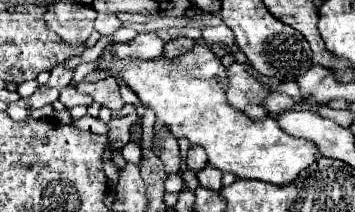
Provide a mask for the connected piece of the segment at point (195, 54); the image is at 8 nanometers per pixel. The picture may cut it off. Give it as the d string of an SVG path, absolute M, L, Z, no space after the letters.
M196 45L176 61L164 57L150 61L138 57L114 59L110 49L106 49L100 57L98 69L108 69L114 77L124 79L140 101L154 109L156 119L168 125L176 139L186 137L192 145L202 145L208 153L208 163L222 173L234 173L242 179L258 179L284 187L320 157L320 151L312 141L284 133L274 119L264 117L252 121L248 115L234 109L226 101L226 67L220 57L212 55L204 45Z

